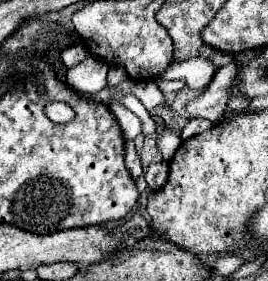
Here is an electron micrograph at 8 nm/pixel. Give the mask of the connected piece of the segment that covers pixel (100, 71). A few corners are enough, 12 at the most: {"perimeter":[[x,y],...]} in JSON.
{"perimeter":[[88,55],[66,72],[82,93],[104,89],[109,65]]}

